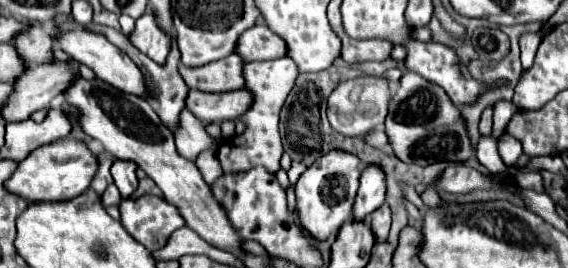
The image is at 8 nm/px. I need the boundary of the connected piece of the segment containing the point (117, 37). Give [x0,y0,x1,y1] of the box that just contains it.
[90,25,188,129]

